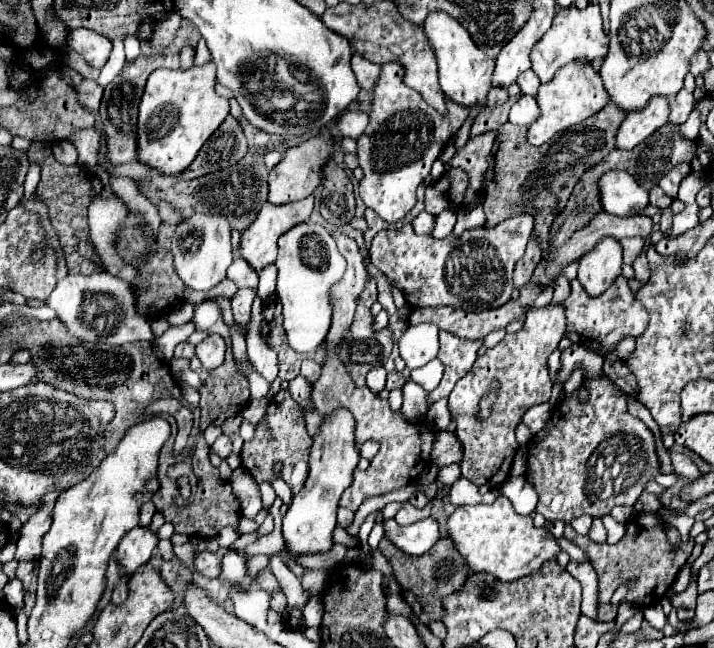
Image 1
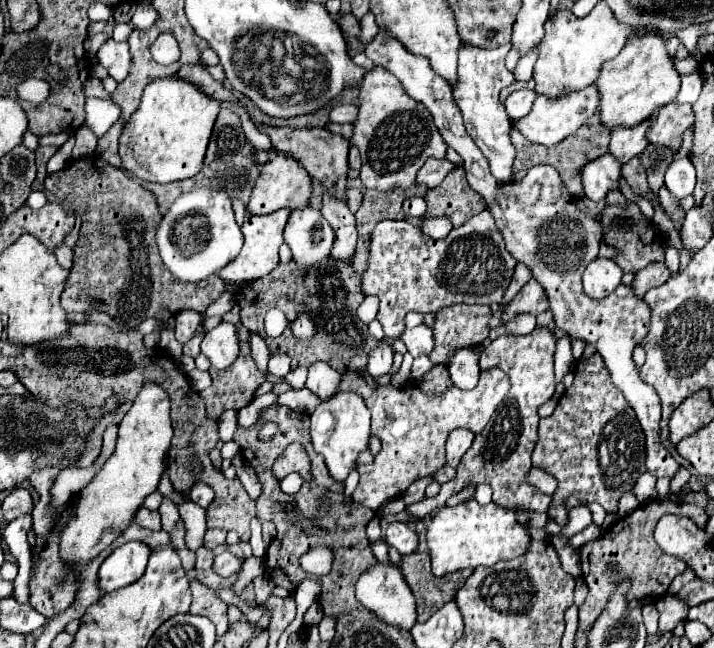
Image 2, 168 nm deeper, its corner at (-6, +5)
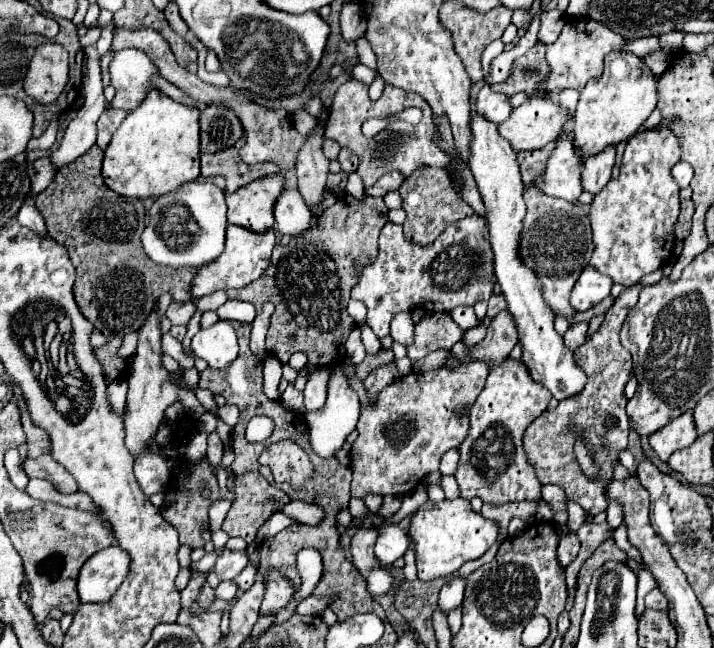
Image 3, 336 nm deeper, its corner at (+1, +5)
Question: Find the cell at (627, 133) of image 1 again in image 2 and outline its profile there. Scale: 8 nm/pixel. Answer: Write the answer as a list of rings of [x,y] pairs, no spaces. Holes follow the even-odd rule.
[[[651,119],[649,121],[643,121],[643,125],[635,125],[631,129],[615,129],[611,131],[611,141],[609,141],[609,153],[621,161],[623,165],[637,157],[639,153],[643,153],[643,149],[647,147],[647,139],[645,139],[645,133],[651,125]]]

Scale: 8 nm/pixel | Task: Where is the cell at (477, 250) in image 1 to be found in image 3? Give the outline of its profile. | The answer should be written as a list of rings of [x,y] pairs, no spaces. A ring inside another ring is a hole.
[[[482,215],[464,217],[452,225],[430,245],[418,245],[410,243],[402,235],[402,225],[386,223],[380,231],[378,239],[378,257],[374,263],[368,263],[360,275],[358,283],[352,287],[350,297],[366,303],[368,307],[368,327],[378,335],[386,337],[390,335],[390,321],[396,313],[402,311],[452,311],[454,307],[472,307],[476,301],[486,299],[492,295],[496,285],[496,273],[494,273],[494,255],[492,247],[488,243],[488,221]]]

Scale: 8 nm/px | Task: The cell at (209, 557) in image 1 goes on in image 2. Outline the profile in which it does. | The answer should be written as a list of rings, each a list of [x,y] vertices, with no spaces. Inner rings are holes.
[[[225,551],[225,553],[221,553],[221,555],[215,557],[213,571],[217,575],[221,575],[221,577],[231,577],[233,573],[237,573],[241,569],[241,565],[243,565],[243,561],[239,557],[235,557],[233,553]]]

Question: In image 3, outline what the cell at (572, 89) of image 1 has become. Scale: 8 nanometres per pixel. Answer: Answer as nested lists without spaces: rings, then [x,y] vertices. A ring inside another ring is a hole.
[[[544,97],[522,103],[498,127],[500,135],[510,141],[514,151],[524,151],[540,149],[556,141],[570,119],[570,113],[560,103]]]

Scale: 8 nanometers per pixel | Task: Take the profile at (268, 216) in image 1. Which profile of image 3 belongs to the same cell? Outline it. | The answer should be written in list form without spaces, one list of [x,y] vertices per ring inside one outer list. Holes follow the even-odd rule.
[[[228,225],[224,253],[212,265],[200,267],[200,271],[198,271],[196,279],[194,279],[192,295],[200,299],[200,297],[210,295],[210,293],[214,293],[218,289],[230,289],[230,287],[240,289],[240,287],[248,285],[248,283],[256,281],[256,277],[260,277],[268,269],[270,255],[272,255],[274,247],[276,247],[274,229],[266,229],[264,233],[256,233],[256,231],[250,231],[250,229],[240,227],[240,225]]]

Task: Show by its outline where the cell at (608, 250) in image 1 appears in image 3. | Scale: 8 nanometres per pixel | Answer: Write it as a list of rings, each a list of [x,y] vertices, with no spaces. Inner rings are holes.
[[[586,267],[574,289],[572,289],[572,297],[570,303],[572,307],[576,307],[576,311],[586,311],[594,305],[598,305],[600,301],[604,301],[610,295],[610,287],[612,287],[612,279],[608,279],[604,273],[600,273],[594,267]]]

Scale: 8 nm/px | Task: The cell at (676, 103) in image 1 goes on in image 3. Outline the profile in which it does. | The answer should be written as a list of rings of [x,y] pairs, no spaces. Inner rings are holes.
[[[666,123],[634,133],[626,141],[618,179],[610,179],[594,197],[588,217],[596,249],[590,265],[608,275],[614,283],[630,287],[644,275],[662,267],[672,255],[680,189],[672,181],[670,169],[680,161],[680,151],[680,137],[676,137]]]

